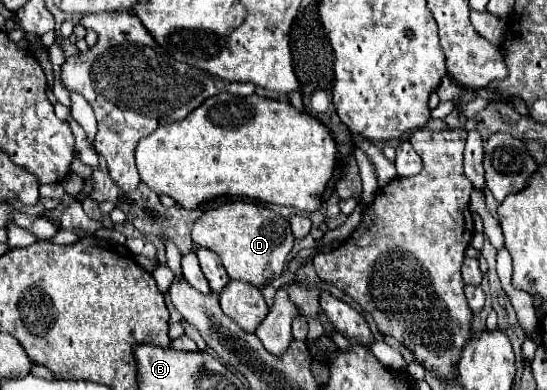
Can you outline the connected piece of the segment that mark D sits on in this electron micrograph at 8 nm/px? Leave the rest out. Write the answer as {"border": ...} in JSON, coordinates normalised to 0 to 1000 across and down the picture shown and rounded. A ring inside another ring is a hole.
{"border":[[[428,513],[377,544],[351,579],[351,621],[358,636],[395,646],[420,718],[442,718],[468,738],[483,738],[519,697],[527,651],[537,631],[537,605],[530,595],[527,564],[508,544],[468,518]]]}

